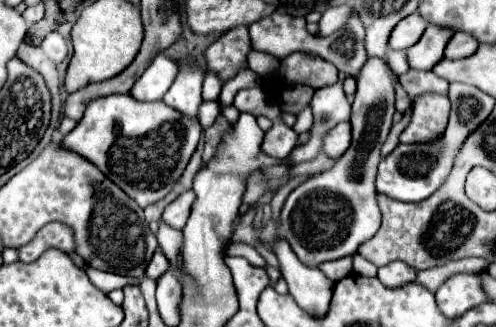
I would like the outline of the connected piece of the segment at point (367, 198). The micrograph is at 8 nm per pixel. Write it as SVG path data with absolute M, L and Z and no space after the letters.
M368 57L360 69L360 77L356 81L358 81L358 91L356 91L356 99L352 103L352 117L350 117L352 145L336 161L336 165L332 169L322 171L322 173L314 175L312 179L304 181L302 185L298 185L288 195L288 199L282 207L278 233L282 233L282 237L290 243L290 247L298 255L298 259L302 263L308 263L310 267L318 267L320 263L324 263L328 259L332 261L332 259L340 259L346 255L354 255L358 245L368 241L380 229L380 209L376 203L374 179L376 179L376 169L380 163L380 147L388 137L388 131L392 127L392 117L396 113L394 103L396 103L398 75L392 71L392 67L388 65L386 59Z

